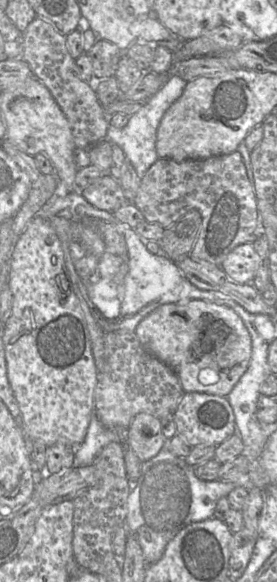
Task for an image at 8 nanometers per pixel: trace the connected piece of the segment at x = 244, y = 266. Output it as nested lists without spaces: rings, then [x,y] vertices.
[[[244,243],[235,247],[224,259],[221,269],[234,282],[252,283],[258,270],[260,258],[252,243]]]

